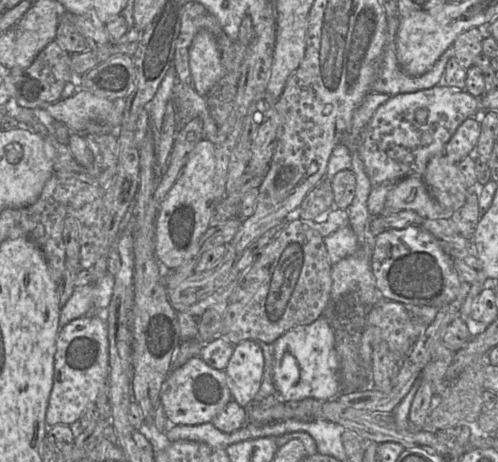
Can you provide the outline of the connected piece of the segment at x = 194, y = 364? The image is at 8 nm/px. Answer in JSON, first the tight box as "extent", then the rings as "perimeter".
{"extent":[160,356,232,425],"perimeter":[[[199,356],[171,369],[160,390],[160,401],[171,425],[198,425],[211,422],[232,400],[226,373],[207,365]]]}

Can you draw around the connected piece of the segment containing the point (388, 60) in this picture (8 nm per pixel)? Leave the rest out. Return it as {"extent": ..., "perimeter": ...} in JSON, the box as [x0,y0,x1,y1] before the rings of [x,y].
{"extent":[371,16,455,96],"perimeter":[[[387,16],[387,24],[383,59],[371,86],[371,91],[394,96],[438,85],[443,80],[448,60],[455,54],[453,45],[439,57],[429,71],[420,76],[410,76],[402,70],[396,56],[396,34],[400,25],[400,16]]]}

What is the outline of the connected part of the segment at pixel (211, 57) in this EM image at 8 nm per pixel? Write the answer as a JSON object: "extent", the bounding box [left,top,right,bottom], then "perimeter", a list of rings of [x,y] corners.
{"extent":[189,29,224,96],"perimeter":[[[207,29],[200,30],[192,40],[189,67],[191,84],[202,96],[206,96],[224,74],[215,37]]]}

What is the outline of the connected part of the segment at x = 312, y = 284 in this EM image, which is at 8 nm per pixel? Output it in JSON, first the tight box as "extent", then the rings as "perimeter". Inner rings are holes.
{"extent":[218,216,332,346],"perimeter":[[[298,216],[292,217],[276,238],[263,249],[231,294],[218,337],[223,337],[234,346],[245,340],[272,344],[288,330],[313,323],[323,314],[330,301],[331,270],[332,264],[324,238],[310,228],[306,221]]]}

